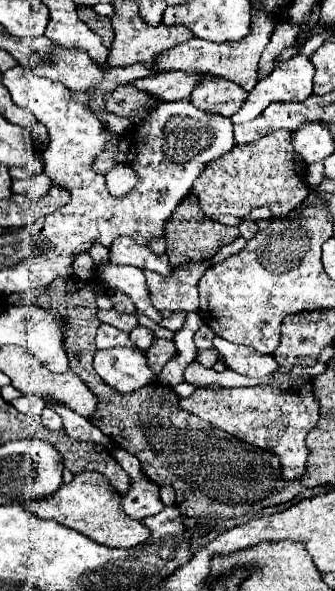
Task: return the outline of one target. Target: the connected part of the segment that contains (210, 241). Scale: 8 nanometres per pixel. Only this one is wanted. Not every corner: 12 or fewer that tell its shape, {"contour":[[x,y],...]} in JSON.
{"contour":[[186,196],[164,224],[170,264],[204,262],[236,238]]}

